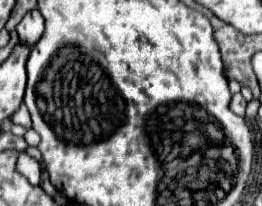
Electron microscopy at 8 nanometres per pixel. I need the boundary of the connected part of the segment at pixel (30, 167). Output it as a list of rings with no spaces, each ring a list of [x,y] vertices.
[[[20,153],[18,157],[18,171],[32,183],[32,185],[38,185],[40,181],[40,165],[34,157],[26,155],[26,153]]]

